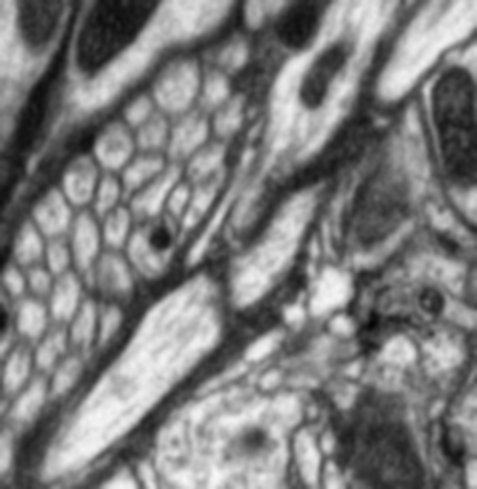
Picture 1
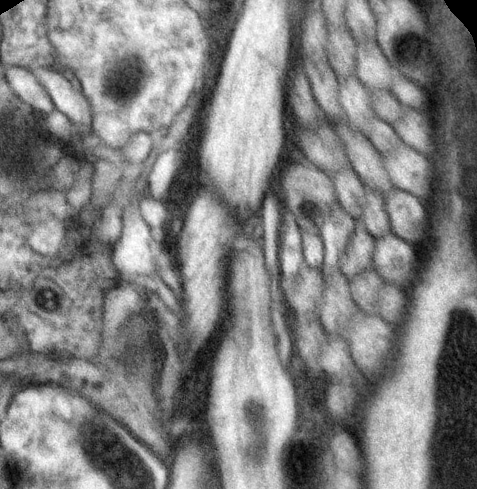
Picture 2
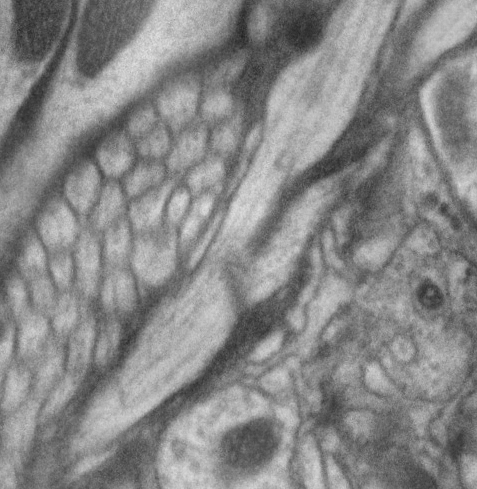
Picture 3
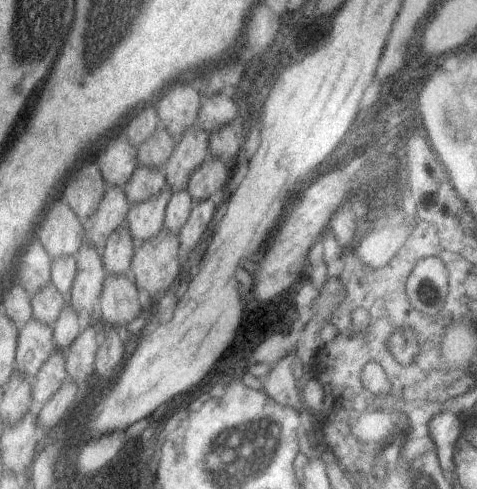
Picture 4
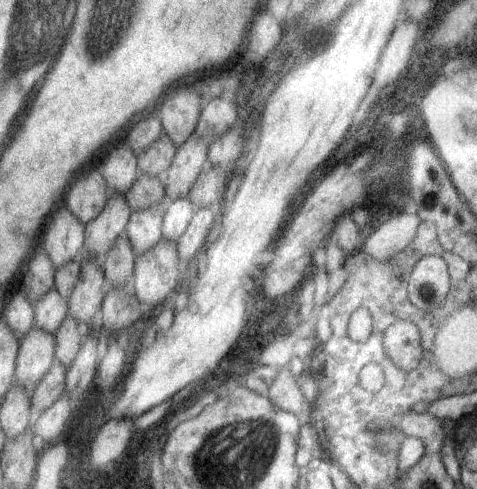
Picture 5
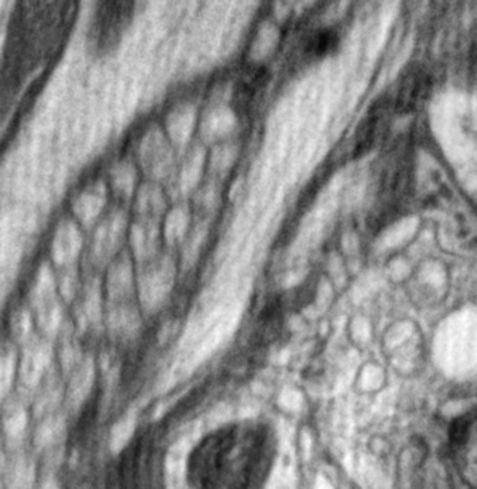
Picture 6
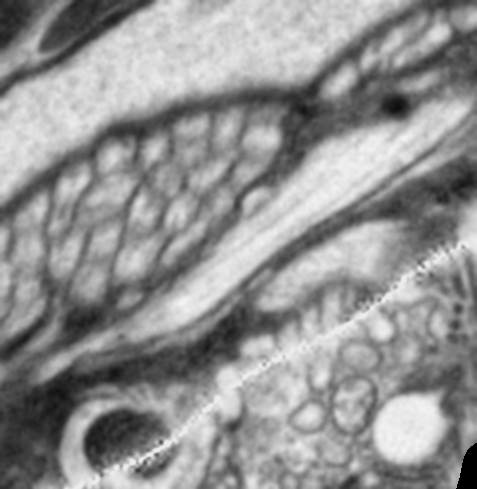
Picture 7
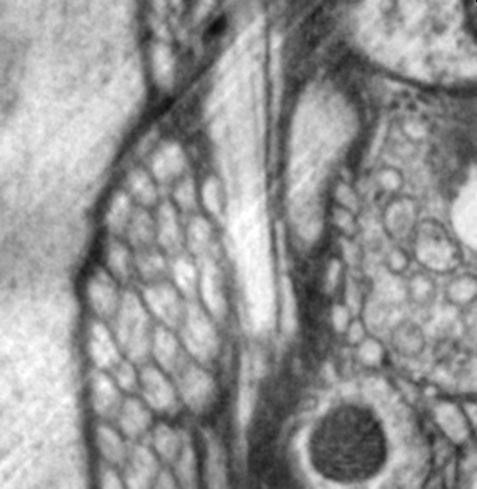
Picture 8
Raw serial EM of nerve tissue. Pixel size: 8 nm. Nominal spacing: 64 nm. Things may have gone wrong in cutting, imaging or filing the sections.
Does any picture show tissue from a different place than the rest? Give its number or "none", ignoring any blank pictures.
none

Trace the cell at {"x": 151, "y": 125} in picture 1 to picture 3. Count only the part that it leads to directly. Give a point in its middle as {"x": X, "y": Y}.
{"x": 156, "y": 147}

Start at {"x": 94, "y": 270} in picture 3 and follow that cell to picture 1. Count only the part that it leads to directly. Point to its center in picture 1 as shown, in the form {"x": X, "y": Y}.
{"x": 85, "y": 236}

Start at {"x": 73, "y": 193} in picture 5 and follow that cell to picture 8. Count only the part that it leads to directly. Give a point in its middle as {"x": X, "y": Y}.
{"x": 103, "y": 291}

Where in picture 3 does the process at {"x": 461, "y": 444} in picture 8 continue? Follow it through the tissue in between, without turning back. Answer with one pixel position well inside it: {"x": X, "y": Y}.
{"x": 311, "y": 458}

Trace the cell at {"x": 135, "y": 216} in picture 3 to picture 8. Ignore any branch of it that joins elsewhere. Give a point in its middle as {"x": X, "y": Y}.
{"x": 163, "y": 299}

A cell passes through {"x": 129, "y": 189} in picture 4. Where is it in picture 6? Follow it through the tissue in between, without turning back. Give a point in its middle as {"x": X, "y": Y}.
{"x": 150, "y": 200}

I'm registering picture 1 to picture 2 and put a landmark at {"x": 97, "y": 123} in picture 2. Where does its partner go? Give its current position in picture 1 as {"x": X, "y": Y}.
{"x": 295, "y": 422}

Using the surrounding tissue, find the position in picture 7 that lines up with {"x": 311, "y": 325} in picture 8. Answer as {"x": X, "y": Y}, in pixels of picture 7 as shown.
{"x": 203, "y": 354}

